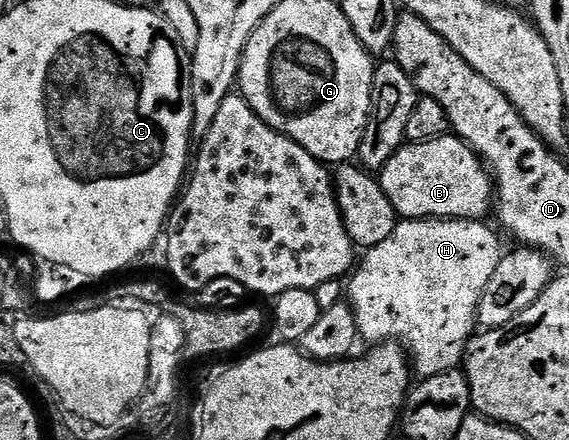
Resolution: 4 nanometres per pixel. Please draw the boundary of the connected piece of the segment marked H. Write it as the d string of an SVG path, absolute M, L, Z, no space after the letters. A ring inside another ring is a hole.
M401 219L399 223L397 223L396 229L394 230L394 234L390 234L390 238L386 238L386 242L378 242L378 246L374 246L373 248L367 249L363 253L362 259L359 261L358 267L351 273L350 283L347 285L346 292L350 297L350 303L352 305L352 309L354 310L354 318L356 319L356 325L358 326L358 330L360 331L360 340L366 342L369 340L369 345L375 346L377 344L387 344L389 342L399 342L406 349L409 357L411 367L414 369L415 375L417 372L417 377L423 378L425 376L433 376L434 374L442 374L443 372L451 372L453 370L459 369L461 367L462 361L466 355L466 349L468 347L469 340L472 339L474 335L474 329L477 327L478 321L476 319L476 311L478 310L478 306L482 302L482 294L486 290L487 284L490 282L490 278L494 275L494 270L498 267L498 262L500 261L500 257L502 255L502 247L500 248L500 240L496 237L497 229L495 227L487 228L487 223L484 220L406 220Z

